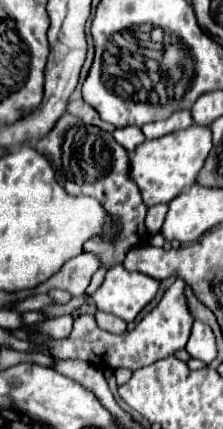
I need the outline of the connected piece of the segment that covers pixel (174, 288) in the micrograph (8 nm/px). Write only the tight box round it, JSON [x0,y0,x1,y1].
[29,281,193,371]

